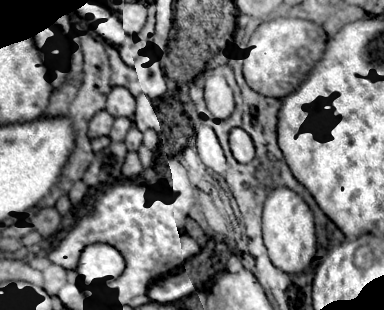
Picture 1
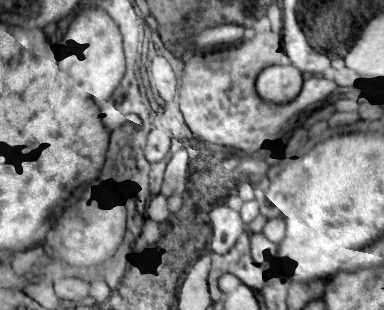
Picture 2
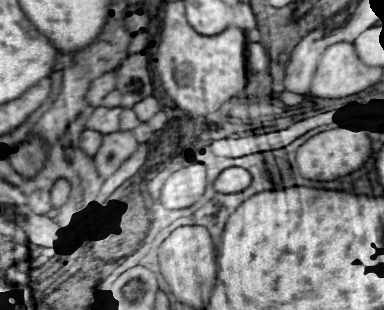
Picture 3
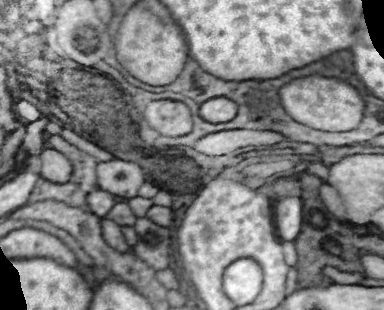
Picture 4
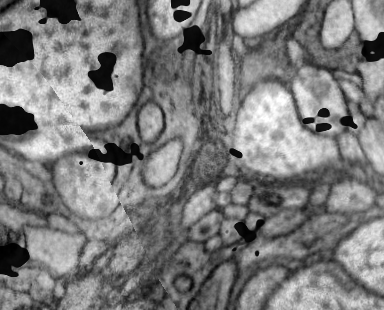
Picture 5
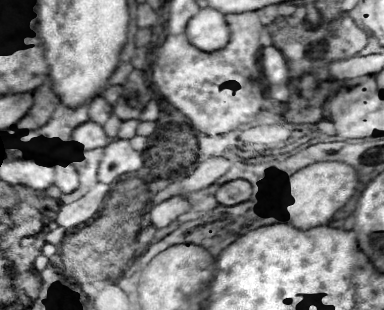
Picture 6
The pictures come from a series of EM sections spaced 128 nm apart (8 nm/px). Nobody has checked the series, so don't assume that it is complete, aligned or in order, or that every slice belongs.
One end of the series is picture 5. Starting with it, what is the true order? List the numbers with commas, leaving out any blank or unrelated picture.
5, 3, 4, 1, 6, 2

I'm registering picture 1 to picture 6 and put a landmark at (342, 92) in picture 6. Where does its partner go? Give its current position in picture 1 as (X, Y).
(221, 299)

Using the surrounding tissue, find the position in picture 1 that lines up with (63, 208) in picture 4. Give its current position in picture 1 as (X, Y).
(97, 73)

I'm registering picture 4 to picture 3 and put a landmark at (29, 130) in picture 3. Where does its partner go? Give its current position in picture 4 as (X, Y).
(52, 229)

